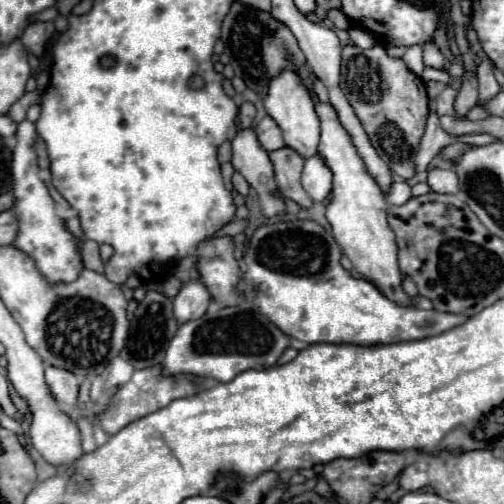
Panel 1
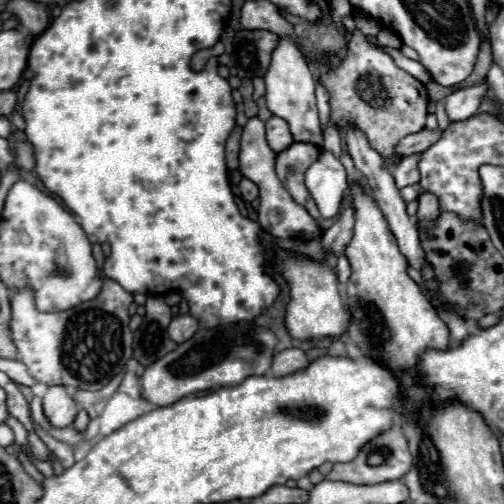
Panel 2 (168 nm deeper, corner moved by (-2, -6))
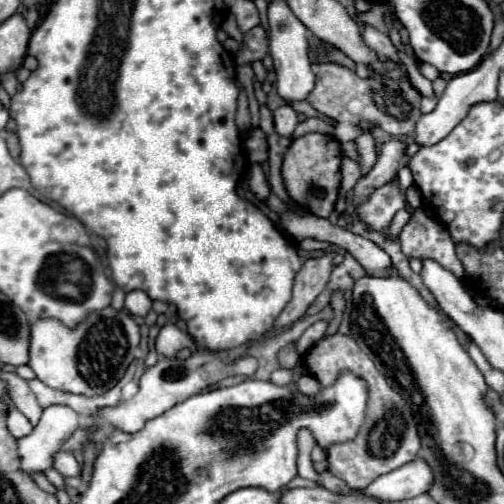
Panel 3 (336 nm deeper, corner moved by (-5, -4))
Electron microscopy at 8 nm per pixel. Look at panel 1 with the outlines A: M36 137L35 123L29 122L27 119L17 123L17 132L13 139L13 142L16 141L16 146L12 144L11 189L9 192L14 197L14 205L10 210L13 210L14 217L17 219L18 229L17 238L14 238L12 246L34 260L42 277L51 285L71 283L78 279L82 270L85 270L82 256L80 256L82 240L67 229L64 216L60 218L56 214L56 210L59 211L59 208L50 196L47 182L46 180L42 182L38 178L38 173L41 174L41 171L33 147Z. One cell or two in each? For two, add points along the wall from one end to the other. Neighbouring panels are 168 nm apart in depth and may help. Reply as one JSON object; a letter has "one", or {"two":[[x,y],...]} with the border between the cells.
{"A":"one"}

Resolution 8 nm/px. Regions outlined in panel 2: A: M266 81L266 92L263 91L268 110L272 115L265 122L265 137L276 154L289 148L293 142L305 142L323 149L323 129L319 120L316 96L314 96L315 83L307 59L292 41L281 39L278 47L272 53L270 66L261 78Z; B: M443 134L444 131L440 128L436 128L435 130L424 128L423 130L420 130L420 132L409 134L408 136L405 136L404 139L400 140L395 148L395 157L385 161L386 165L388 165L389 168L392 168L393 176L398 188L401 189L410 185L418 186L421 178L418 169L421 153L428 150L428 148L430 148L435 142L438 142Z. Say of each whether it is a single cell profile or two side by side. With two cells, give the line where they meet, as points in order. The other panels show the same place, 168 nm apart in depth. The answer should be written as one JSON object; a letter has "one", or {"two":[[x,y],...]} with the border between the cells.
{"A":{"two":[[273,115],[281,117],[287,123],[294,141]]},"B":{"two":[[420,153],[405,155],[392,167]]}}

